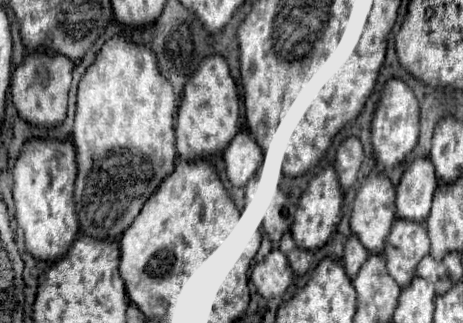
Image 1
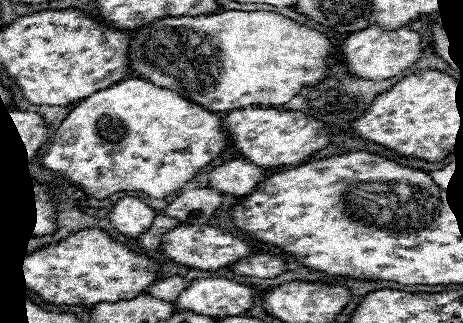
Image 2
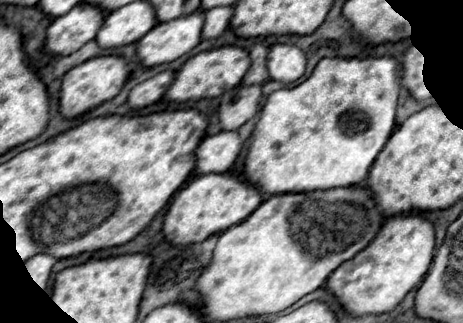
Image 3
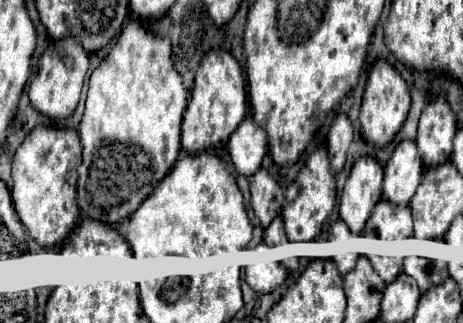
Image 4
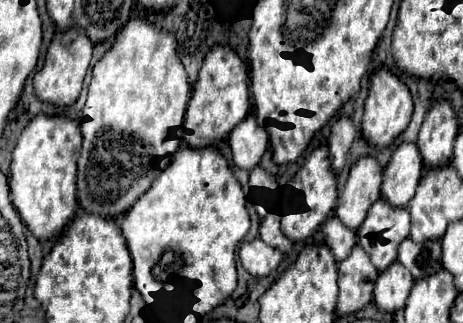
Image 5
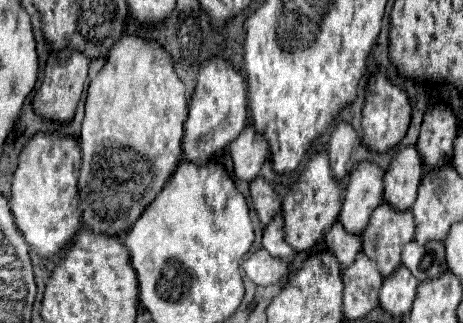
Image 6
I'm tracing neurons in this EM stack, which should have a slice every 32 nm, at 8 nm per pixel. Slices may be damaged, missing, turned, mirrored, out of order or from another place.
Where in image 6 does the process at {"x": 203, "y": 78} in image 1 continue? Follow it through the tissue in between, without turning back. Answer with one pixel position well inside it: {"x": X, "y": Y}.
{"x": 217, "y": 113}

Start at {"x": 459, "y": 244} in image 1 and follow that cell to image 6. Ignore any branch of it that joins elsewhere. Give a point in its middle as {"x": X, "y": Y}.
{"x": 444, "y": 198}

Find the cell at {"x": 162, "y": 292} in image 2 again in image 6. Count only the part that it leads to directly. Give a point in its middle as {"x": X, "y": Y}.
{"x": 346, "y": 247}

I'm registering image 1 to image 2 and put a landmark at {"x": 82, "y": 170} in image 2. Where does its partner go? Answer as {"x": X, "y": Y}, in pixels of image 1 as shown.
{"x": 222, "y": 315}

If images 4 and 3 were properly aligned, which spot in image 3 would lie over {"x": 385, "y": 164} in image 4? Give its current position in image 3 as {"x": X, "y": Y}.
{"x": 131, "y": 44}

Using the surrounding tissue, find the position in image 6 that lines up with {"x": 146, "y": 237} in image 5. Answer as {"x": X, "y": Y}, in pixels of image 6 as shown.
{"x": 150, "y": 253}

